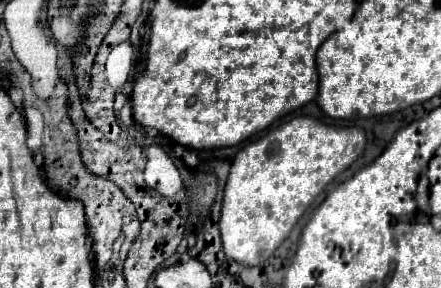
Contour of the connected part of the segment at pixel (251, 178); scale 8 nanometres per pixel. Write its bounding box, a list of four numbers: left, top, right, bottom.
[219,116,365,266]

